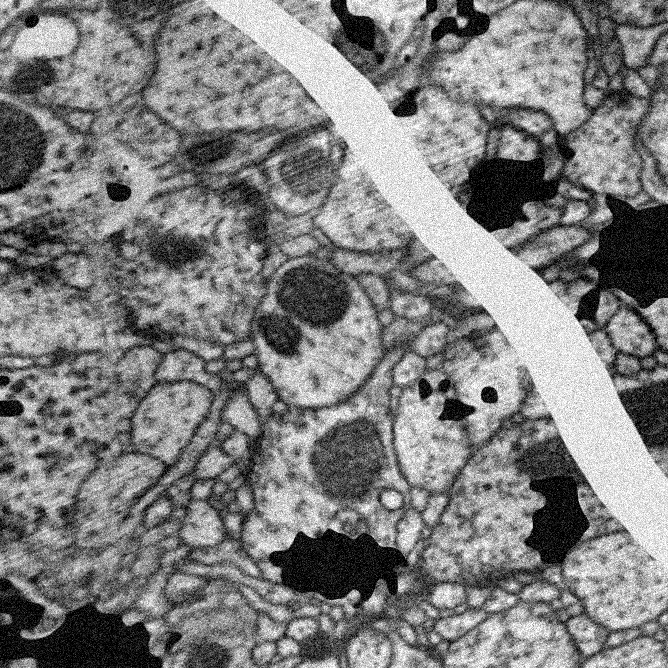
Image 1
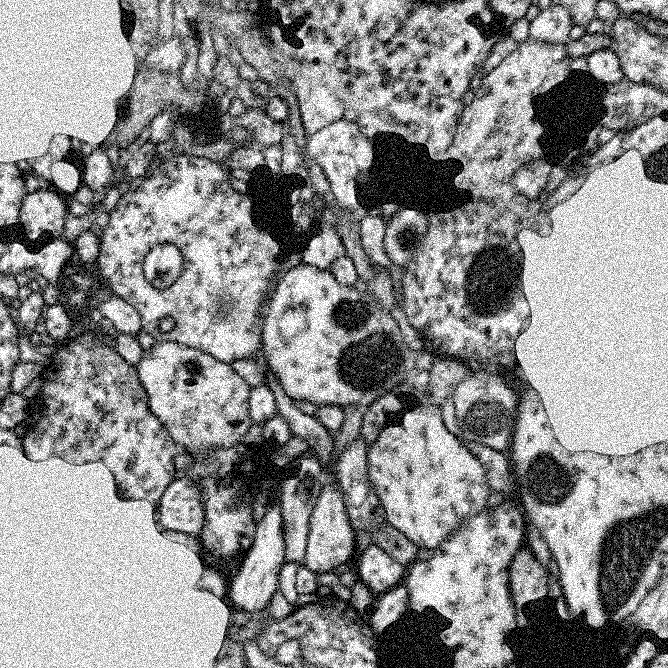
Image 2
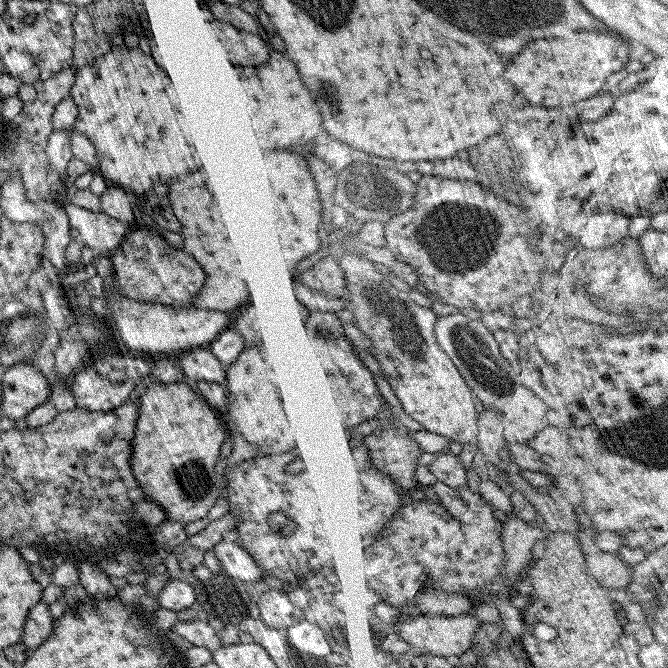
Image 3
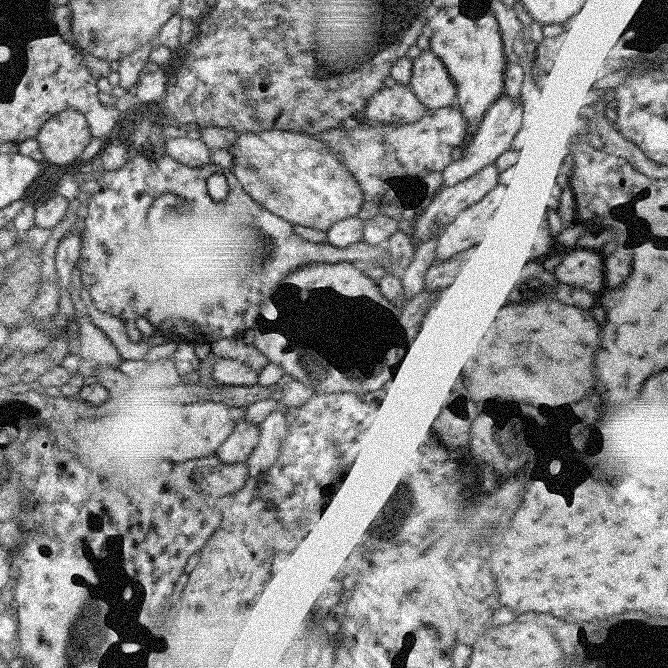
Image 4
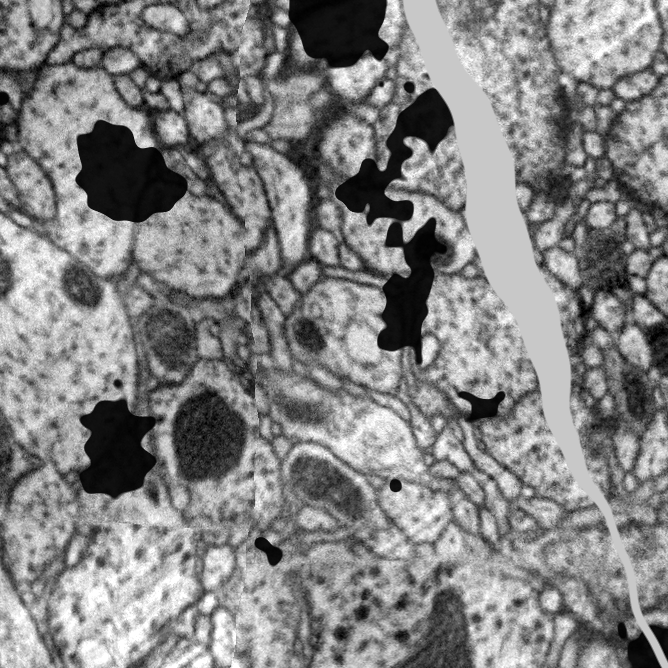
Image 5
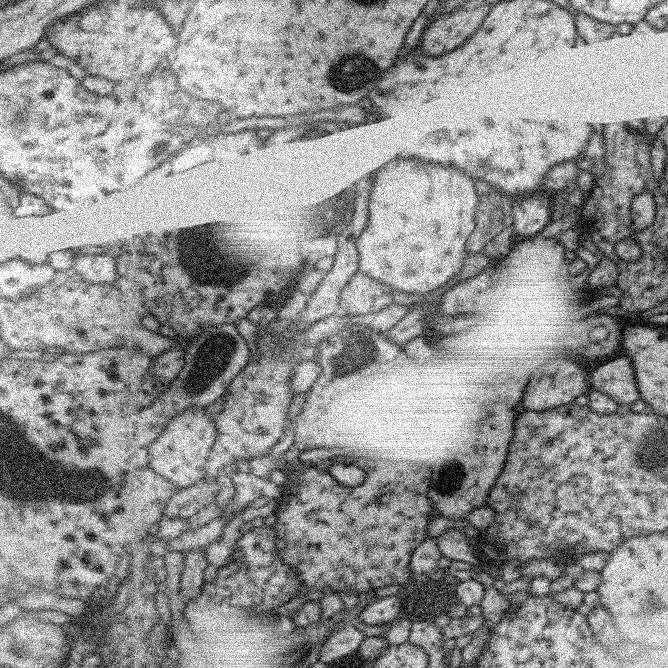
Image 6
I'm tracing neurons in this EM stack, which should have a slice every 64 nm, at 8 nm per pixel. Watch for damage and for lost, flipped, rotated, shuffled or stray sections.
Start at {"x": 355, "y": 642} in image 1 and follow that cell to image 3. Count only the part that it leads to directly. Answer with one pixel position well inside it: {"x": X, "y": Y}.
{"x": 249, "y": 667}

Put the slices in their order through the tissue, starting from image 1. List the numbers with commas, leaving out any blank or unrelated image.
1, 4, 2, 6, 5, 3

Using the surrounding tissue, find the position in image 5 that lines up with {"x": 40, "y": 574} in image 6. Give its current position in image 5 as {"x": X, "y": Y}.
{"x": 529, "y": 657}

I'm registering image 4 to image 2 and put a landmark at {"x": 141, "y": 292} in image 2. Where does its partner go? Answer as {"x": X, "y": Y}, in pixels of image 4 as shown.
{"x": 178, "y": 181}

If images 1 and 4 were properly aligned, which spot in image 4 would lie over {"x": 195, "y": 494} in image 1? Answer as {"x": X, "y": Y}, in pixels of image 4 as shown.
{"x": 123, "y": 371}

